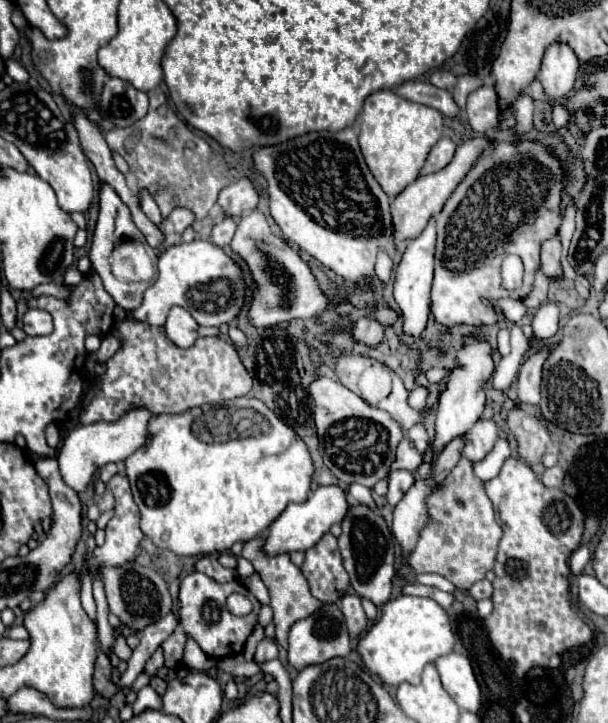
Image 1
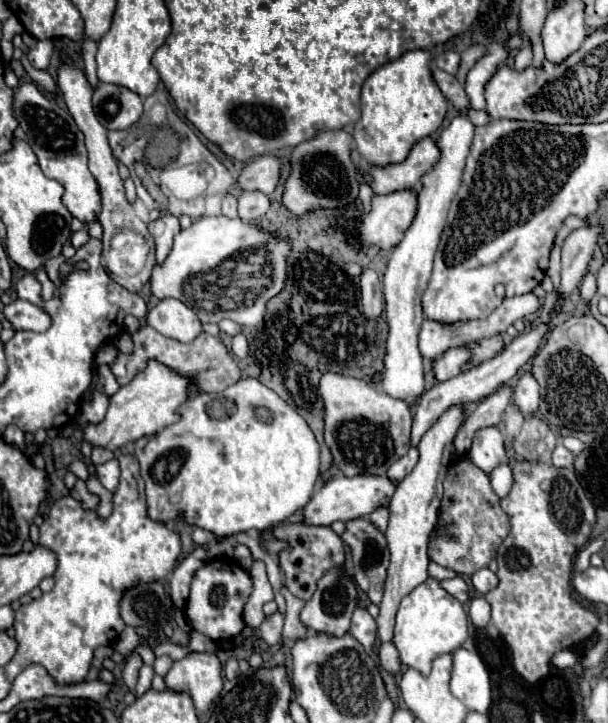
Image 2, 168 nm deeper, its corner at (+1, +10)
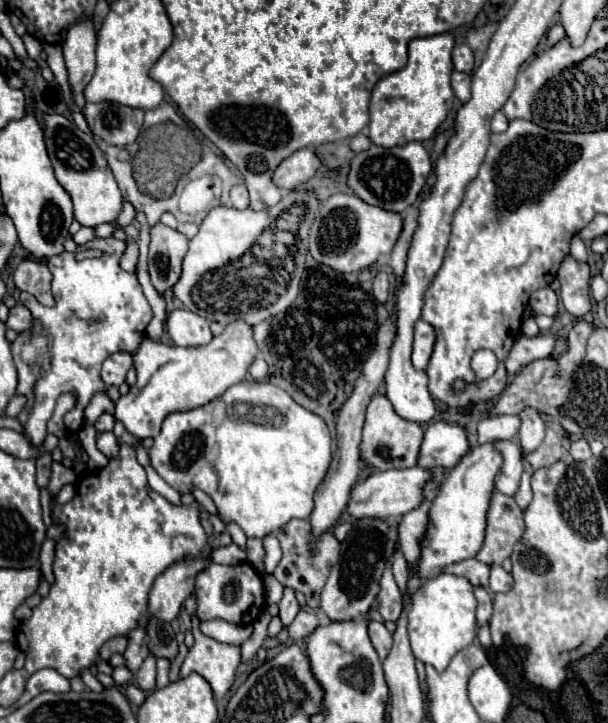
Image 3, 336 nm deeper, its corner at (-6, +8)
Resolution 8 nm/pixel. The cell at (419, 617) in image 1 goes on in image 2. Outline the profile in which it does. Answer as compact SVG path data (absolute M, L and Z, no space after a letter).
M429 577L425 583L421 583L407 597L401 599L395 621L393 645L397 647L399 659L405 667L417 669L421 675L427 675L433 657L451 653L453 649L461 647L465 639L467 639L467 613L455 597L451 597L439 587L437 579Z

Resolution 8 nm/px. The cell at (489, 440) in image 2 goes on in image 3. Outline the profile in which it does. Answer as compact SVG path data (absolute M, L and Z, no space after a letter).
M496 441L496 447L504 455L504 465L500 475L496 477L496 489L508 497L514 497L520 487L522 467L522 451L512 441Z

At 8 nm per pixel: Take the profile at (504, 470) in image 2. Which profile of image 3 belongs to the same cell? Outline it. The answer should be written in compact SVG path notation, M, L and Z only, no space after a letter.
M524 471L522 475L522 483L520 483L520 491L516 493L516 503L522 511L526 511L526 507L530 505L532 501L532 489L530 489L530 473Z

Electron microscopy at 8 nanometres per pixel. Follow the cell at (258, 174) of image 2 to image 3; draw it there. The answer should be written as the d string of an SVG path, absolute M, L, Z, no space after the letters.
M304 147L298 149L296 153L292 153L288 159L284 159L276 173L274 173L274 183L280 189L294 189L302 183L306 183L310 177L314 177L314 173L320 169L322 161L316 155L314 147Z

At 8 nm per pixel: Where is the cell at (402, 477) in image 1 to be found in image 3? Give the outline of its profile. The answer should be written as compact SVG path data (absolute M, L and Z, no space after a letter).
M434 421L424 433L418 465L428 469L438 467L444 473L450 473L468 451L470 445L466 441L468 437L462 425L450 421Z

